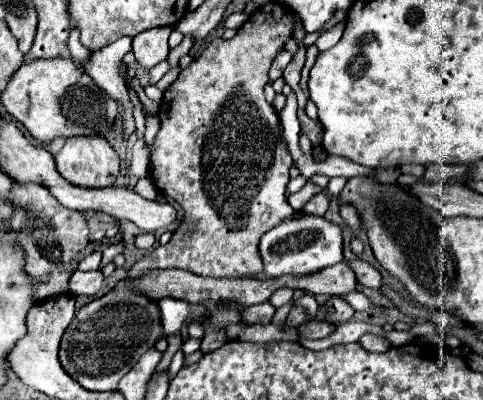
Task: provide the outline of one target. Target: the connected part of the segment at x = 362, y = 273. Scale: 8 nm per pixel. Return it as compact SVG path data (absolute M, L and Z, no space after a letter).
M353 260L353 262L349 262L349 266L353 268L361 286L367 286L367 288L379 288L381 286L381 274L373 266L369 266L367 262Z

